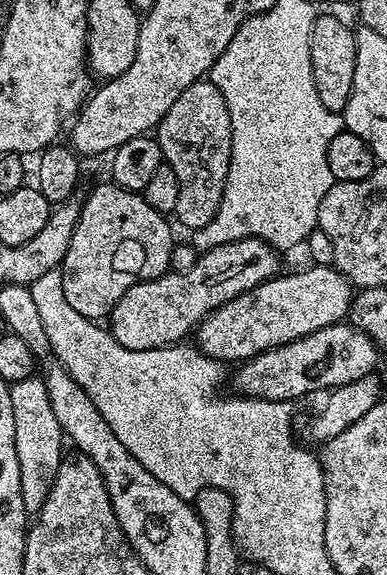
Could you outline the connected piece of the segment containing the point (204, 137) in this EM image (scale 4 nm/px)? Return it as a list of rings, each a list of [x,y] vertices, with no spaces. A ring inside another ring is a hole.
[[[209,80],[189,84],[189,88],[185,88],[185,92],[177,96],[177,100],[173,100],[173,108],[169,108],[169,112],[165,112],[165,116],[160,120],[157,137],[165,165],[173,168],[177,176],[177,204],[173,211],[174,221],[176,223],[179,221],[188,232],[200,230],[205,224],[209,224],[209,220],[213,220],[221,204],[221,196],[231,163],[231,121],[229,108],[225,104],[225,96],[221,96],[221,92]]]

